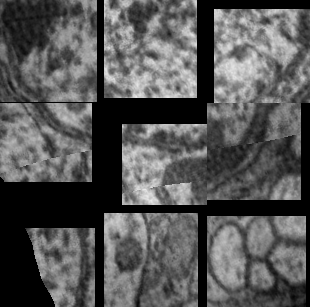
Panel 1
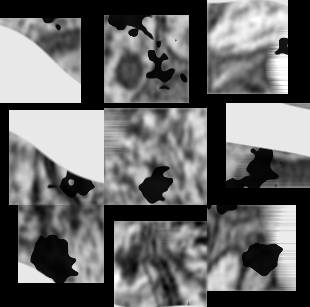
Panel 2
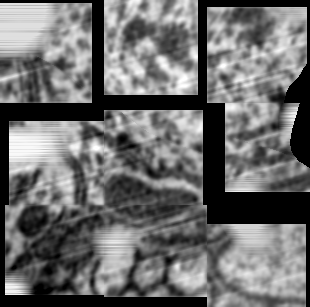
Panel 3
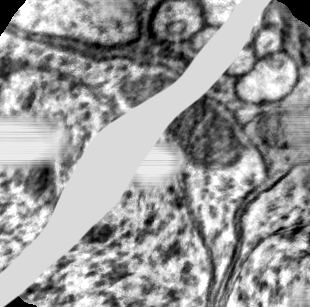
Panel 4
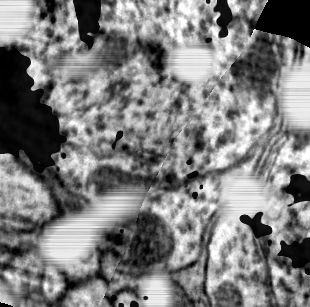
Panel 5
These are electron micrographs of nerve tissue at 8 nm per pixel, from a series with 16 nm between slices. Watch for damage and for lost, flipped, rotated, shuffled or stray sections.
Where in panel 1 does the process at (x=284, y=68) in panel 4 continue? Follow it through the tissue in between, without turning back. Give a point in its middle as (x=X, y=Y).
(x=229, y=259)

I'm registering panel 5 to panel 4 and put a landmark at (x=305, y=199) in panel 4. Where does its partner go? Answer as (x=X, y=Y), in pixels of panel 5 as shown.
(x=238, y=277)

